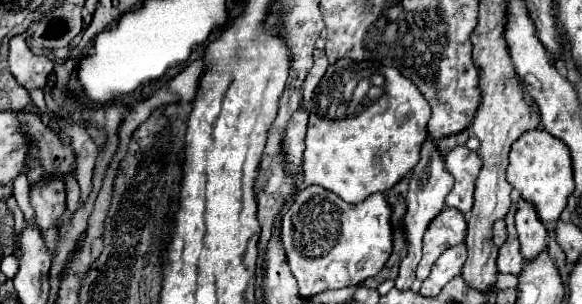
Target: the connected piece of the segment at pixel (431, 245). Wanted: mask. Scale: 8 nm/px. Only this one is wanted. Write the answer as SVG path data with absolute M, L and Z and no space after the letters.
M445 208L427 228L427 236L423 238L423 258L417 266L417 278L425 280L435 260L447 248L461 244L465 240L465 232L467 232L465 216L455 208Z

